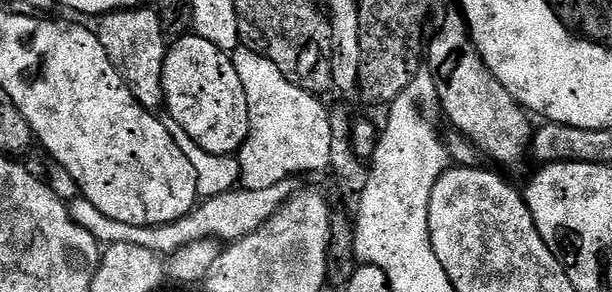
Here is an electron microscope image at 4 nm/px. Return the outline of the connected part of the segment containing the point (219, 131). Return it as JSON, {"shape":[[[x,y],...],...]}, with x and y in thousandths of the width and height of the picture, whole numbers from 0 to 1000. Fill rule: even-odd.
{"shape":[[[315,113],[296,116],[289,134],[283,161],[279,151],[273,164],[265,223],[271,394],[284,404],[337,524],[384,534],[410,435],[402,305],[395,305],[379,188]]]}

